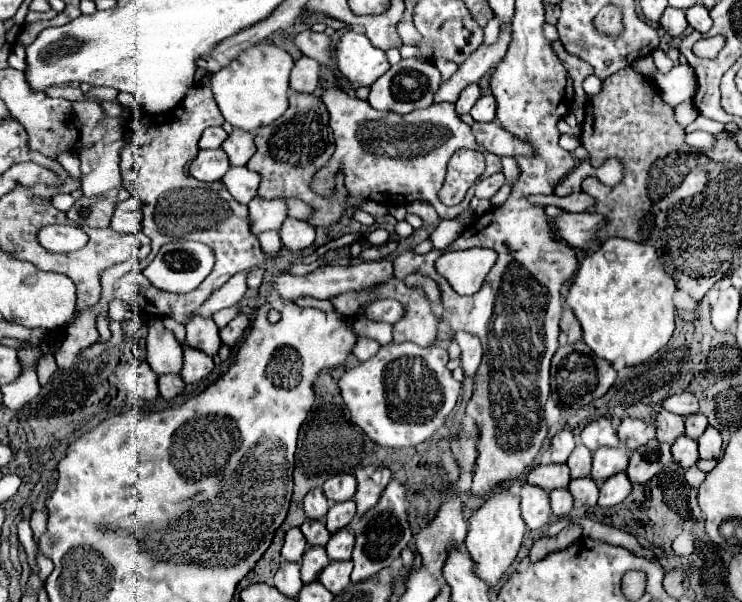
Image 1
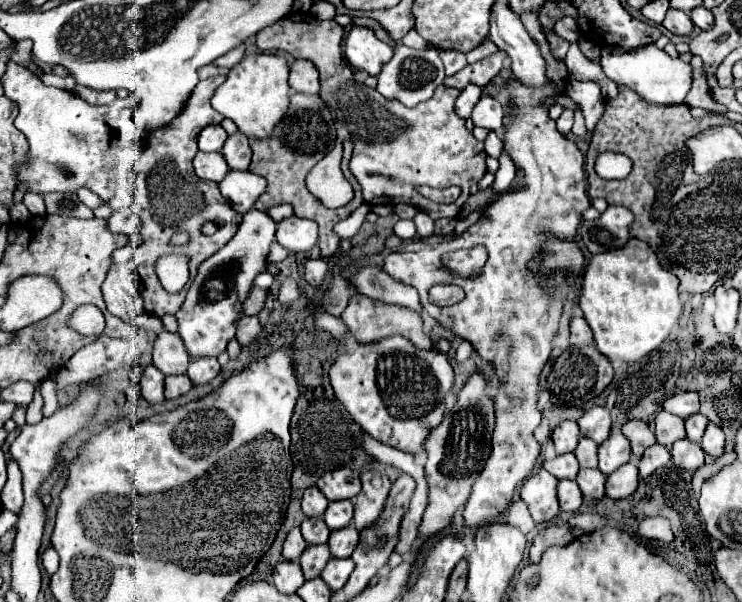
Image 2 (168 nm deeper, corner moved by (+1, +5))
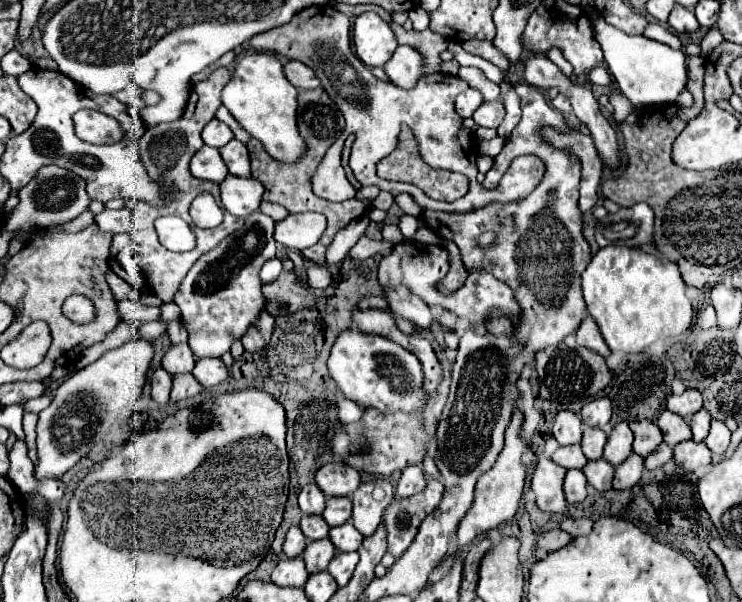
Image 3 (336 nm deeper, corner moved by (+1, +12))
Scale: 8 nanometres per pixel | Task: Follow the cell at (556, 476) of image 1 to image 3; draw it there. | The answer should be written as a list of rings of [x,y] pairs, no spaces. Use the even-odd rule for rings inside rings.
[[[572,444],[572,446],[560,446],[554,454],[552,454],[552,460],[564,468],[584,468],[588,458],[582,454],[580,450],[580,444]]]

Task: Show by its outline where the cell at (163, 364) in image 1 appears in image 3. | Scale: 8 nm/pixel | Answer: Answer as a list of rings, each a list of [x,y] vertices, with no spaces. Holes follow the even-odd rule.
[[[178,344],[178,346],[172,346],[164,360],[162,360],[162,368],[168,372],[168,374],[186,374],[186,372],[192,372],[194,368],[194,354],[190,350],[188,344]]]

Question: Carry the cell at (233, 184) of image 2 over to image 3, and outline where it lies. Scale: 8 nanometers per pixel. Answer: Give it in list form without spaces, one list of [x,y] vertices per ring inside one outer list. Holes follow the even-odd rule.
[[[226,176],[226,180],[220,184],[220,192],[224,208],[238,218],[248,218],[262,202],[262,186],[252,176]]]

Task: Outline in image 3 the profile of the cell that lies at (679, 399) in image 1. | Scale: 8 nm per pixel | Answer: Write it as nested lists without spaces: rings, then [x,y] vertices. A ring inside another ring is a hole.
[[[686,390],[682,394],[674,394],[666,400],[666,408],[670,412],[678,412],[684,418],[690,418],[692,414],[696,414],[702,408],[702,396],[698,390]]]

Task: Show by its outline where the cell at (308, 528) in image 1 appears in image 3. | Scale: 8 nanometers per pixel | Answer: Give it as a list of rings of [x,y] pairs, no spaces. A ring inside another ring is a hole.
[[[302,516],[300,528],[308,540],[322,540],[328,538],[328,524],[322,516]]]

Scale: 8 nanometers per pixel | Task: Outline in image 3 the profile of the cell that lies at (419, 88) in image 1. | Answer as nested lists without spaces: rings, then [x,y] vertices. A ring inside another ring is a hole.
[[[398,46],[384,70],[392,84],[400,88],[412,88],[422,76],[422,54],[418,54],[412,46]]]

